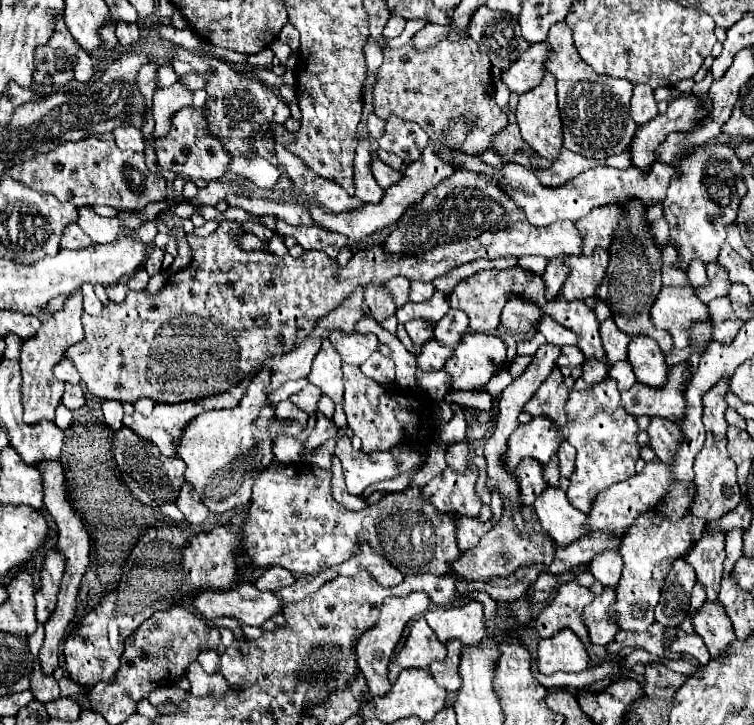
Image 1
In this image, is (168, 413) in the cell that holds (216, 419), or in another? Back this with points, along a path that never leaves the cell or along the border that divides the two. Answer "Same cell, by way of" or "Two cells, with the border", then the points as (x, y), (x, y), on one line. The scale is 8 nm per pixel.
Two cells, with the border (176, 455), (174, 441), (178, 441), (182, 437), (183, 428), (193, 418), (196, 418), (203, 412), (233, 409), (235, 406), (238, 406), (252, 379)

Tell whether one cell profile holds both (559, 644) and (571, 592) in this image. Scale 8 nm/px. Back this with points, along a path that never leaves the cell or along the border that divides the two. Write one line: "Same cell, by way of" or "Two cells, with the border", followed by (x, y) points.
Two cells, with the border (541, 639), (552, 638), (561, 630), (571, 629), (572, 633), (575, 633), (581, 639), (581, 642), (585, 645), (585, 648), (589, 650)

